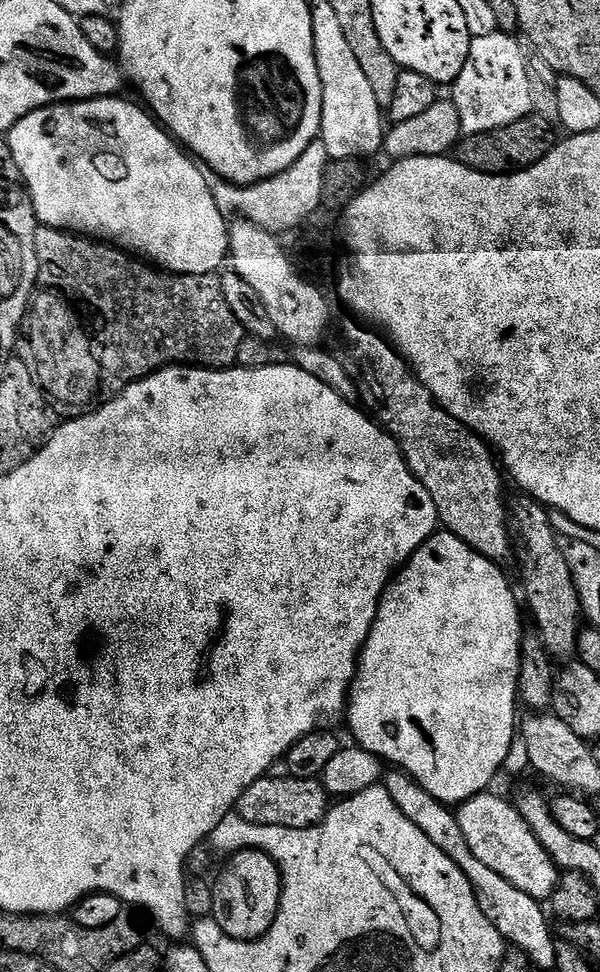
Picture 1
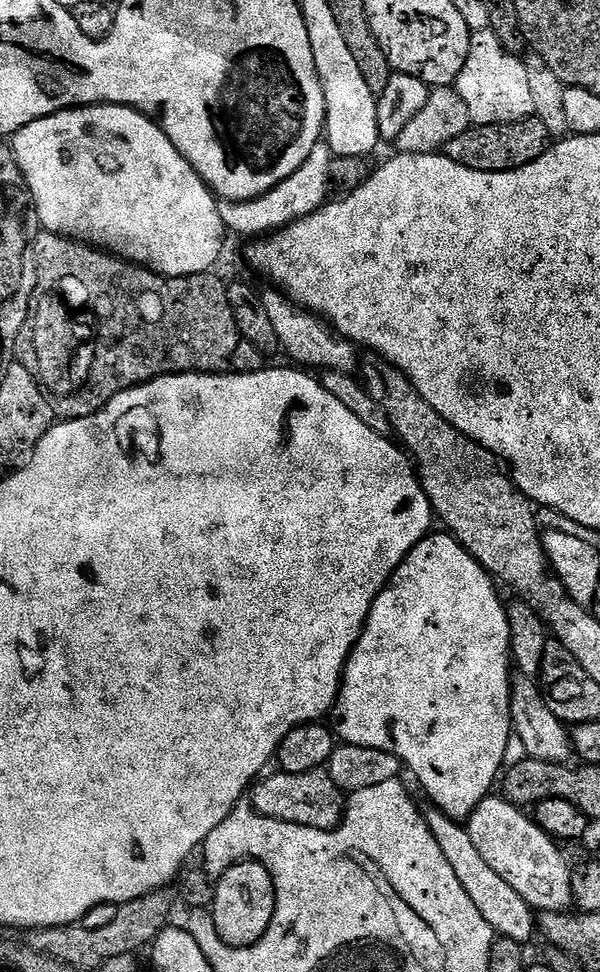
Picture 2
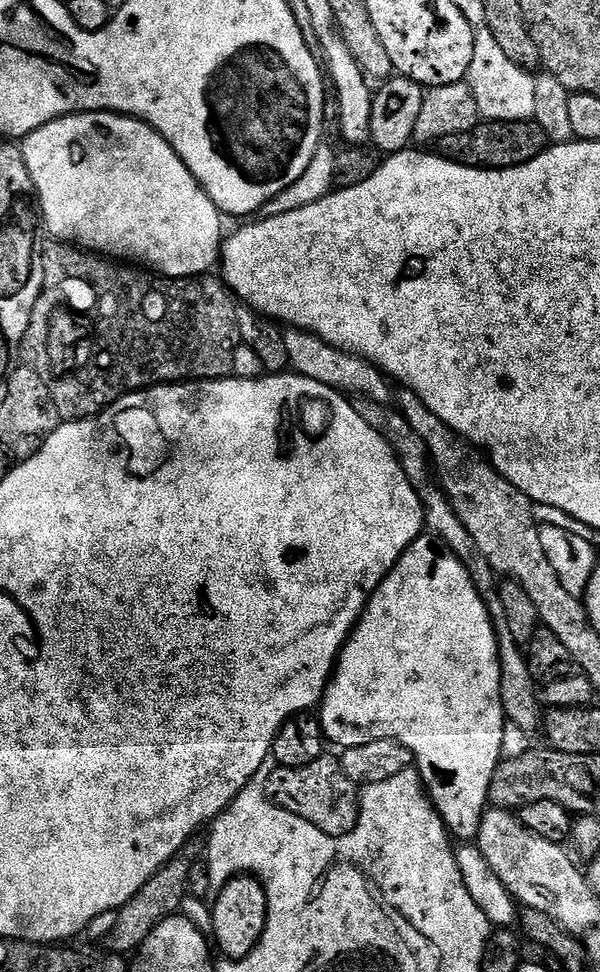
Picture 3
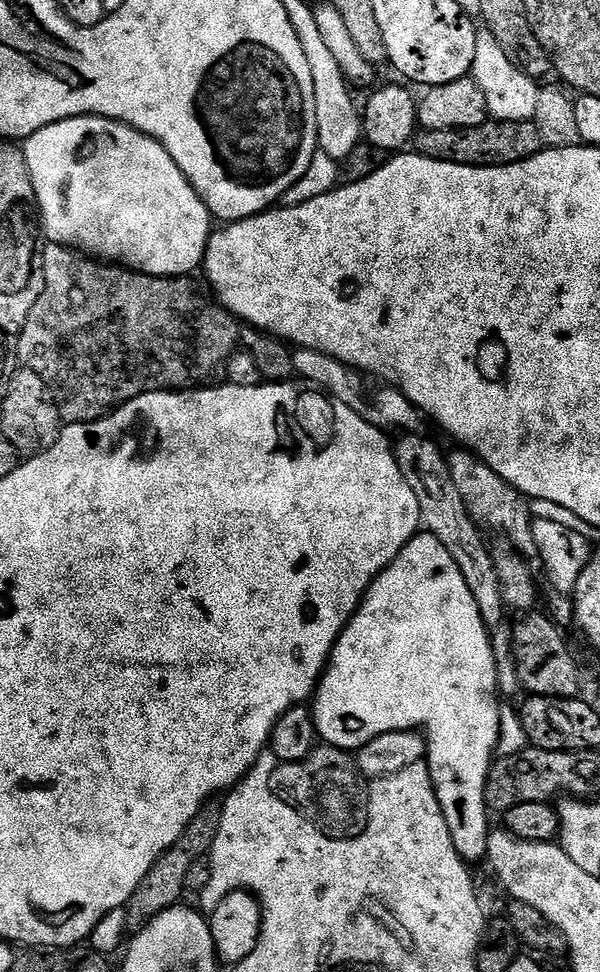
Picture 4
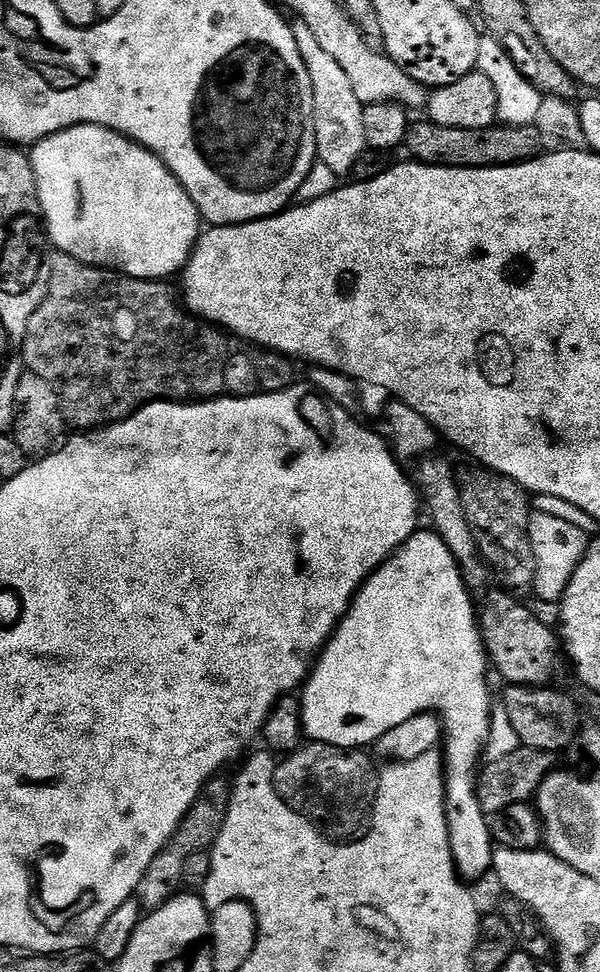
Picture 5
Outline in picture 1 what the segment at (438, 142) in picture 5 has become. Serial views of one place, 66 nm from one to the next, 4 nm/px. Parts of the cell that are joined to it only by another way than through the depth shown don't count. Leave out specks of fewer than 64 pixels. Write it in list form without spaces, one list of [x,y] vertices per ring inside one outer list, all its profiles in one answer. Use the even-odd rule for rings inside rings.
[[[535,114],[524,116],[518,122],[502,126],[498,130],[473,136],[465,135],[456,145],[454,156],[470,170],[485,172],[491,176],[506,176],[510,172],[521,172],[524,168],[534,166],[554,147],[552,128],[554,128],[553,121]]]

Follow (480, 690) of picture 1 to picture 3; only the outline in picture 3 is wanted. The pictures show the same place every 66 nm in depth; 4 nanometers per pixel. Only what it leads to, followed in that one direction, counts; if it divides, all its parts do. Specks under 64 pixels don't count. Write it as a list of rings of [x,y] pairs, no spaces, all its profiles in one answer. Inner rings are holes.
[[[422,534],[398,558],[394,570],[388,572],[388,577],[374,590],[374,594],[364,607],[352,635],[340,651],[340,659],[336,662],[336,670],[328,681],[328,689],[324,692],[324,699],[318,708],[318,719],[324,731],[325,741],[340,744],[341,749],[354,746],[366,746],[366,742],[382,742],[393,740],[406,750],[412,752],[414,767],[420,774],[423,787],[426,789],[433,806],[444,820],[444,827],[457,841],[472,842],[480,832],[480,823],[486,809],[489,807],[488,791],[490,782],[494,778],[494,770],[502,759],[502,742],[504,741],[504,726],[506,723],[502,706],[502,670],[499,669],[499,648],[496,641],[494,626],[490,614],[475,588],[474,582],[464,565],[443,543],[431,534]]]

